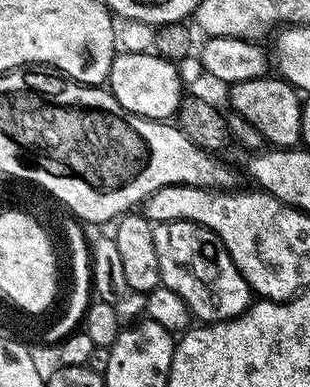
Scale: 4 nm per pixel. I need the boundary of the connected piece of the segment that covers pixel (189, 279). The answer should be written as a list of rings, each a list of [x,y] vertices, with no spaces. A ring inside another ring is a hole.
[[[185,221],[157,223],[153,226],[153,246],[157,249],[157,265],[161,265],[162,286],[179,294],[200,324],[235,319],[251,306],[251,287],[241,277],[237,265],[233,265],[225,245],[209,229]]]

